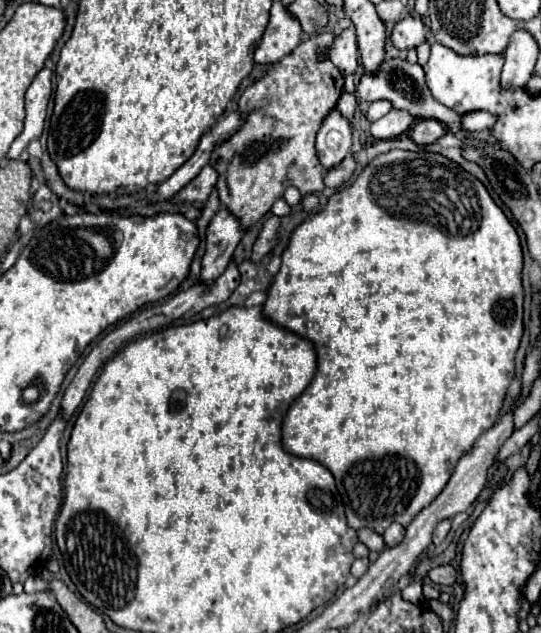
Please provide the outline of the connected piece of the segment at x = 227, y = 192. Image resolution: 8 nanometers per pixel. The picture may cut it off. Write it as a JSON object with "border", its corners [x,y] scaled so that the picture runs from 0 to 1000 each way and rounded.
{"border":[[[588,51],[569,63],[555,66],[518,98],[495,104],[484,123],[473,126],[466,136],[458,136],[440,158],[440,177],[451,186],[451,196],[421,221],[403,227],[392,240],[392,262],[403,269],[407,294],[414,291],[414,297],[399,297],[407,319],[444,348],[444,357],[451,363],[473,354],[503,329],[506,316],[514,316],[525,306],[532,294],[547,294],[558,303],[558,310],[599,300],[599,278],[595,278],[599,262],[584,246],[580,221],[595,190],[621,167],[636,136],[636,120],[599,88],[616,65],[614,54]]]}

